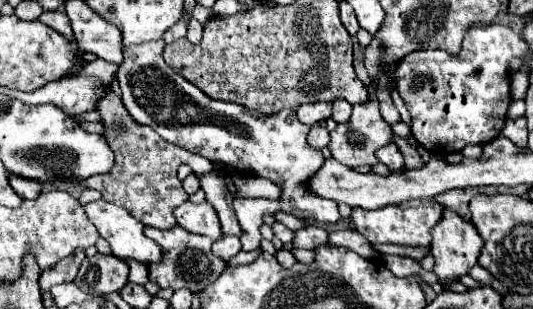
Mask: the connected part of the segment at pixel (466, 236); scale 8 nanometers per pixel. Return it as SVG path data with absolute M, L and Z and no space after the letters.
M446 208L442 220L432 228L432 248L430 248L432 256L436 258L434 272L444 290L448 290L450 284L458 282L460 276L466 276L470 272L470 268L478 262L480 250L482 250L482 238L476 232L476 228L472 226L472 222L460 218L458 214L454 214L452 210Z

